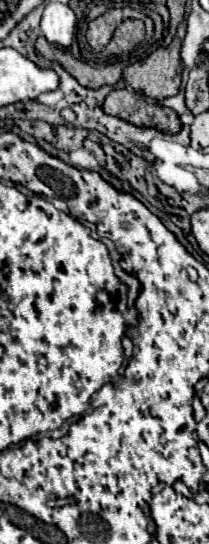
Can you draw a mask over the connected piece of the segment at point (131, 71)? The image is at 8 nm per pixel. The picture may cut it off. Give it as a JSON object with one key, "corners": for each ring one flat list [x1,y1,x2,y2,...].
{"corners":[[185,22,177,27,177,35,169,47,159,47,147,59,129,65,123,71,125,81,137,91,145,93,153,101,163,101,181,89,181,43,185,39]]}

